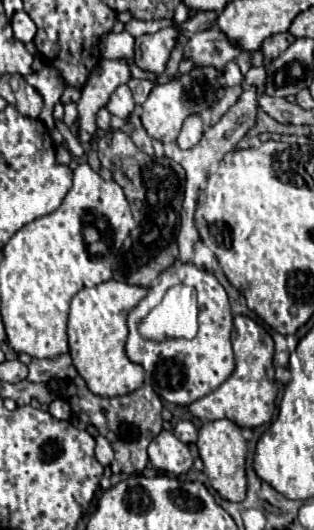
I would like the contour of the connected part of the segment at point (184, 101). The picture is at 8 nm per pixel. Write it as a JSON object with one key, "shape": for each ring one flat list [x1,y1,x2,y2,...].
{"shape":[[204,66,204,68,192,68,190,74,178,76,168,84,158,84,150,92,148,100,142,104,142,124,146,132,160,140,160,142,174,142,178,138,178,132,182,128,182,122,186,116,202,114,210,108,210,104,216,100,216,92,220,96,222,88,218,86,218,70]]}

